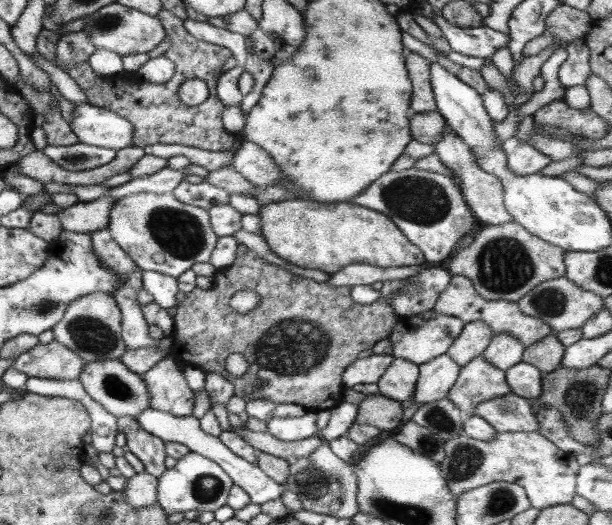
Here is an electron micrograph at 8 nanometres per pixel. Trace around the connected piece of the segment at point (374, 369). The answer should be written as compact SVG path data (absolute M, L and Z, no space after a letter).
M373 354L354 361L342 374L344 389L350 389L359 383L377 383L390 364L392 364L391 355Z

